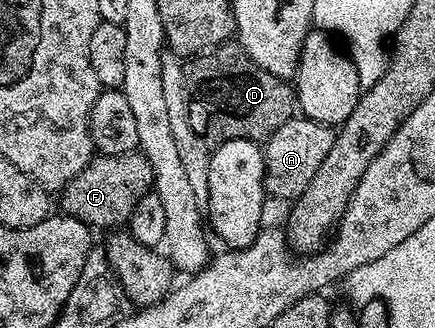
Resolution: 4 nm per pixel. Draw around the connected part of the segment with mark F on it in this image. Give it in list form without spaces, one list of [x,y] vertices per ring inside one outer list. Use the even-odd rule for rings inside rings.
[[[140,152],[132,154],[124,154],[123,156],[107,156],[102,154],[94,157],[92,162],[87,164],[87,168],[83,168],[83,172],[79,172],[79,176],[75,176],[75,180],[67,183],[64,190],[60,191],[61,206],[66,215],[70,218],[78,218],[80,222],[84,222],[90,228],[96,226],[113,226],[109,228],[117,228],[120,224],[128,223],[131,212],[135,212],[135,206],[139,204],[139,200],[143,200],[143,196],[150,193],[154,189],[152,166],[149,160]]]

